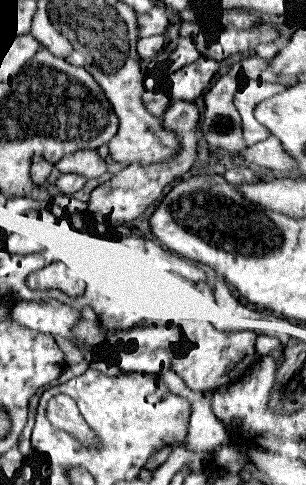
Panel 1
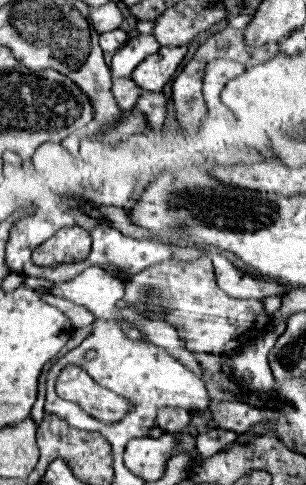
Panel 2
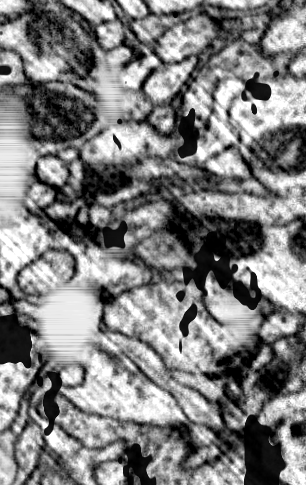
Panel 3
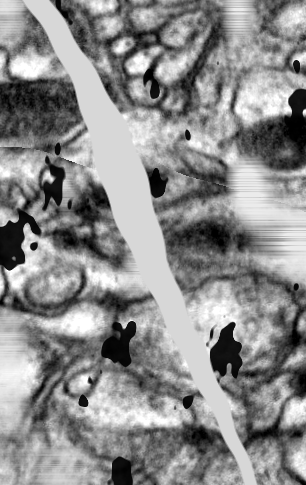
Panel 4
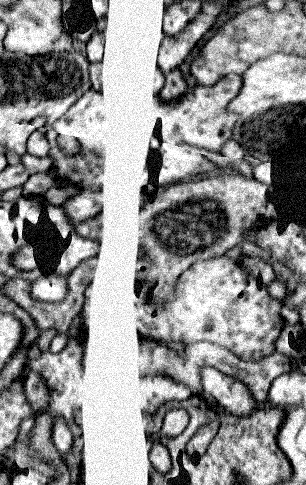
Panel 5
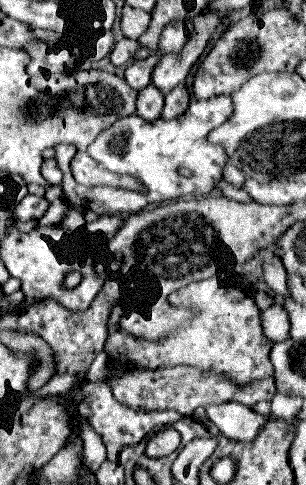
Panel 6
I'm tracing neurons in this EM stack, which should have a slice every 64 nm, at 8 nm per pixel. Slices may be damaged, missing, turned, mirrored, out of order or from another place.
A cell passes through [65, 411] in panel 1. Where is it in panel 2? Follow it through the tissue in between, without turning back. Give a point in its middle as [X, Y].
[110, 408]

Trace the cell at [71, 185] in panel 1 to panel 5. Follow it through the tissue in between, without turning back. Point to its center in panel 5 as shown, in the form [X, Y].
[12, 177]

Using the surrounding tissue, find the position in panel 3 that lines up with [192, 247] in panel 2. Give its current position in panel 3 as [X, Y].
[177, 270]

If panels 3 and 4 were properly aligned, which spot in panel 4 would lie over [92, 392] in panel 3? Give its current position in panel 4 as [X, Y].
[102, 401]

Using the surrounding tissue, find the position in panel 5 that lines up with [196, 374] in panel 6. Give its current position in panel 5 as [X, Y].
[203, 354]

